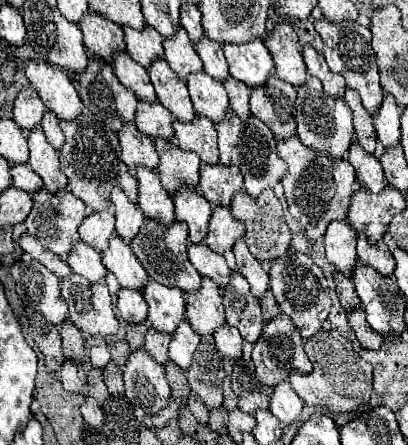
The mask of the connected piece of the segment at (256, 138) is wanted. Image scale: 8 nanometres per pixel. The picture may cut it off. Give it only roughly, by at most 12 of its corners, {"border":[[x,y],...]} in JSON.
{"border":[[233,111],[217,123],[221,163],[259,197],[287,173],[275,135]]}

